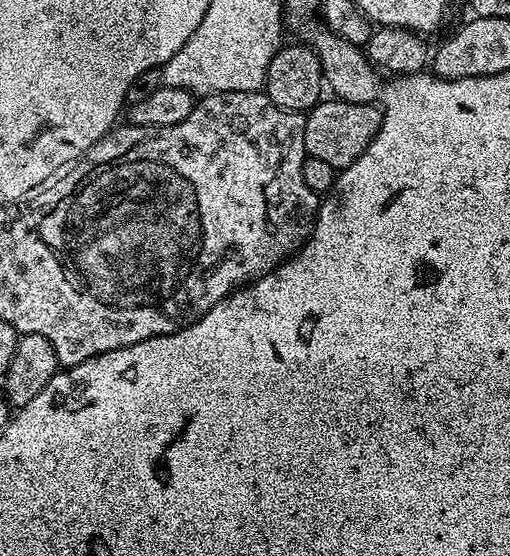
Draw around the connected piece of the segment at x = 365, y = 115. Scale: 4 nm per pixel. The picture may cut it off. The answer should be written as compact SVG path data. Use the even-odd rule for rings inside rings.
M321 100L307 111L304 119L304 153L314 160L323 160L330 164L336 171L344 170L374 140L374 136L380 131L380 125L384 119L379 105L371 106L368 102L340 102L344 100Z

